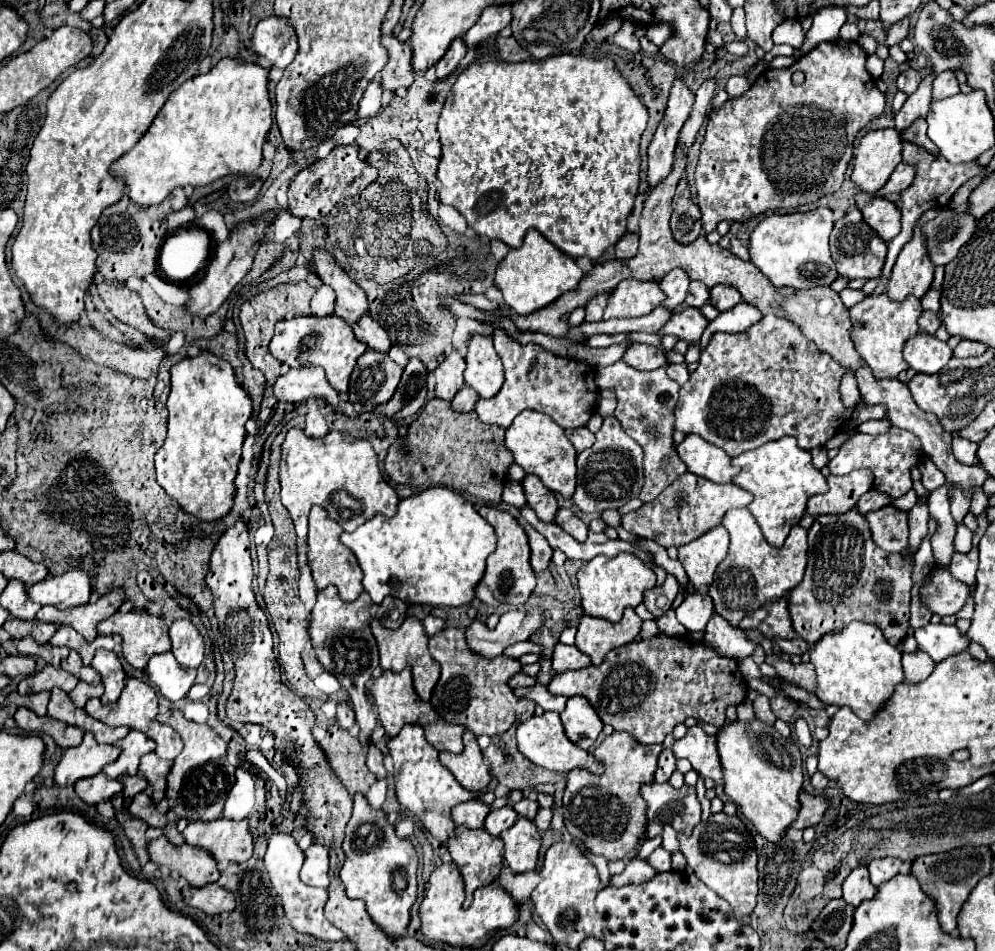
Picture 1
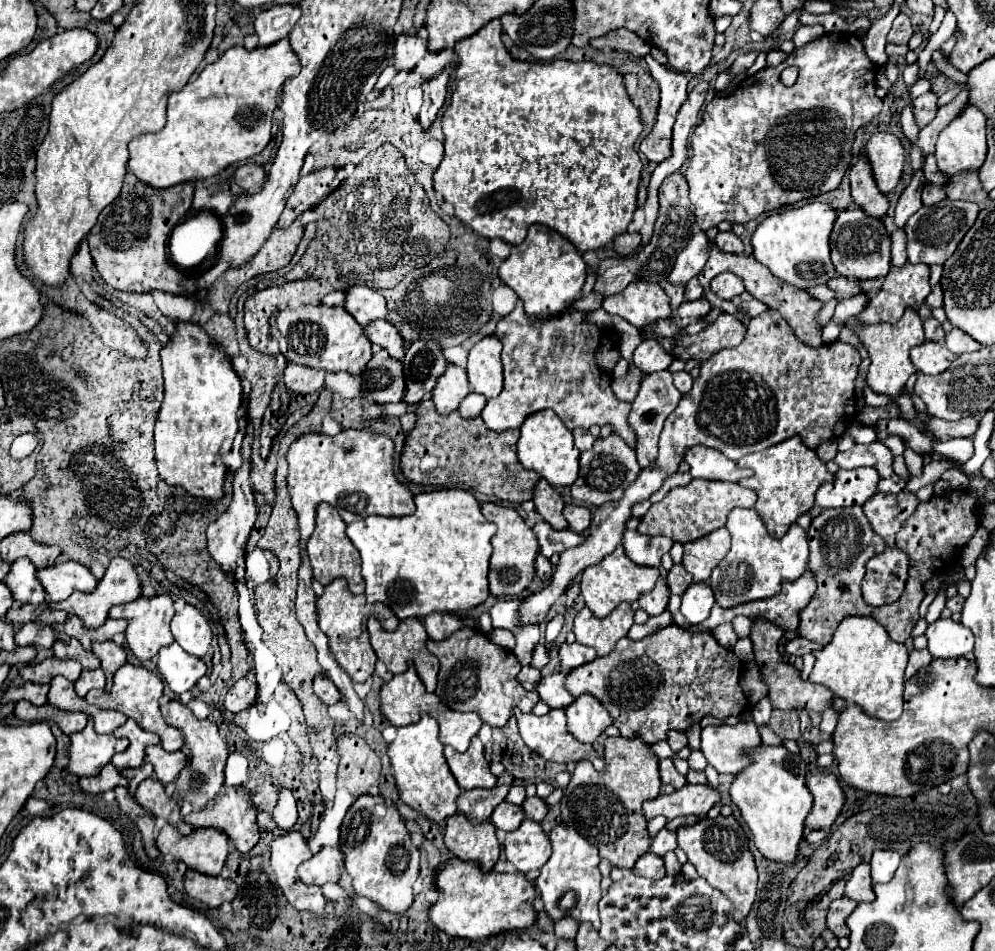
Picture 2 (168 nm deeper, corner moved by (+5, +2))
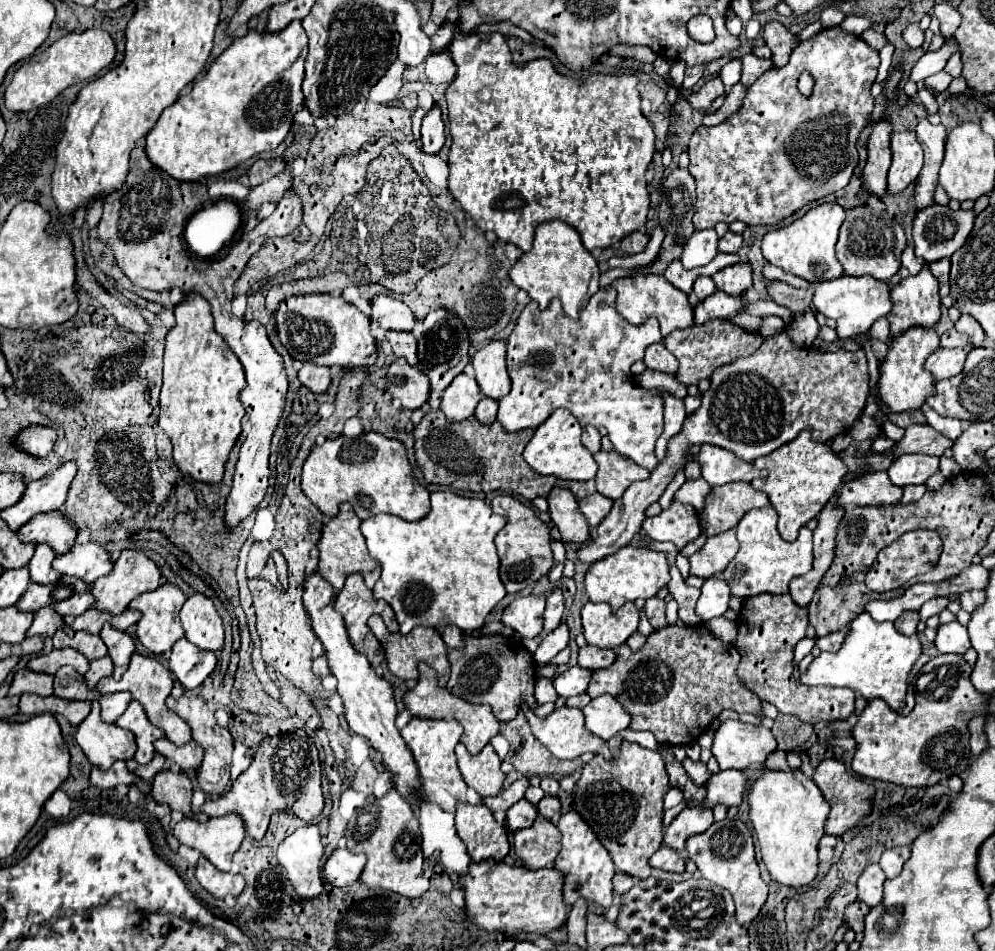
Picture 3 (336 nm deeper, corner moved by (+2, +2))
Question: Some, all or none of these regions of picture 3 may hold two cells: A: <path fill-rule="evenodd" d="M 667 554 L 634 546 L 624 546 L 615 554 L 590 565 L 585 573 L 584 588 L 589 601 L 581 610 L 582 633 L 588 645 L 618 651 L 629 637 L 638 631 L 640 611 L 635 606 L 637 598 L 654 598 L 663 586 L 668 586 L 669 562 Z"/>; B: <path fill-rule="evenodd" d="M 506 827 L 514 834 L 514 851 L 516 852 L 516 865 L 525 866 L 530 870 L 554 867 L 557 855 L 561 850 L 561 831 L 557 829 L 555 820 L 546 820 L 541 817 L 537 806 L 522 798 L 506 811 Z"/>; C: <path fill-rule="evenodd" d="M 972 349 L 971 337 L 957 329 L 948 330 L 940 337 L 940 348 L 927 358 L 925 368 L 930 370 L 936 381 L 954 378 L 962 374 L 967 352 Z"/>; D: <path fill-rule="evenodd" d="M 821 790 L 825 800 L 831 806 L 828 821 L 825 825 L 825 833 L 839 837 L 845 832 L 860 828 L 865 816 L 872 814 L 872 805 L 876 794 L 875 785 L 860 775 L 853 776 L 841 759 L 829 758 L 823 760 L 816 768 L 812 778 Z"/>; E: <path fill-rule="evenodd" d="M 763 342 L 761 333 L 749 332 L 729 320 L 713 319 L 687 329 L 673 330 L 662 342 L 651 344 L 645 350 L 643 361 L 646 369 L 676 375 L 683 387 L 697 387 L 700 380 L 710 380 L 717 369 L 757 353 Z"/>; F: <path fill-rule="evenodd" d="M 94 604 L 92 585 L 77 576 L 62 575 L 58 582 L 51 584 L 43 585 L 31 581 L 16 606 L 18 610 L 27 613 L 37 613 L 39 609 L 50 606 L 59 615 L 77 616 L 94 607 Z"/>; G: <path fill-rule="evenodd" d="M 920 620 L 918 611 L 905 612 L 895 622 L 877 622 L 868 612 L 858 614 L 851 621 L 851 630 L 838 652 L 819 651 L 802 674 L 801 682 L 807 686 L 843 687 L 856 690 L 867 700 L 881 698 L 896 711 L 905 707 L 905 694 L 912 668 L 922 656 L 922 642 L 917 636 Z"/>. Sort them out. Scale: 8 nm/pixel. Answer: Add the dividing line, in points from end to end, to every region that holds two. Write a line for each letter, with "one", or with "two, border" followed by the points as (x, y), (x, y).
A: two, border (589, 601), (606, 602), (614, 610), (626, 601), (632, 602)
B: two, border (539, 814), (530, 826), (517, 829), (513, 833)
C: two, border (940, 347), (961, 347), (967, 351)
D: one
E: two, border (662, 340), (664, 347), (678, 362), (676, 375)
F: one
G: two, border (895, 622), (895, 628), (901, 633), (916, 633)

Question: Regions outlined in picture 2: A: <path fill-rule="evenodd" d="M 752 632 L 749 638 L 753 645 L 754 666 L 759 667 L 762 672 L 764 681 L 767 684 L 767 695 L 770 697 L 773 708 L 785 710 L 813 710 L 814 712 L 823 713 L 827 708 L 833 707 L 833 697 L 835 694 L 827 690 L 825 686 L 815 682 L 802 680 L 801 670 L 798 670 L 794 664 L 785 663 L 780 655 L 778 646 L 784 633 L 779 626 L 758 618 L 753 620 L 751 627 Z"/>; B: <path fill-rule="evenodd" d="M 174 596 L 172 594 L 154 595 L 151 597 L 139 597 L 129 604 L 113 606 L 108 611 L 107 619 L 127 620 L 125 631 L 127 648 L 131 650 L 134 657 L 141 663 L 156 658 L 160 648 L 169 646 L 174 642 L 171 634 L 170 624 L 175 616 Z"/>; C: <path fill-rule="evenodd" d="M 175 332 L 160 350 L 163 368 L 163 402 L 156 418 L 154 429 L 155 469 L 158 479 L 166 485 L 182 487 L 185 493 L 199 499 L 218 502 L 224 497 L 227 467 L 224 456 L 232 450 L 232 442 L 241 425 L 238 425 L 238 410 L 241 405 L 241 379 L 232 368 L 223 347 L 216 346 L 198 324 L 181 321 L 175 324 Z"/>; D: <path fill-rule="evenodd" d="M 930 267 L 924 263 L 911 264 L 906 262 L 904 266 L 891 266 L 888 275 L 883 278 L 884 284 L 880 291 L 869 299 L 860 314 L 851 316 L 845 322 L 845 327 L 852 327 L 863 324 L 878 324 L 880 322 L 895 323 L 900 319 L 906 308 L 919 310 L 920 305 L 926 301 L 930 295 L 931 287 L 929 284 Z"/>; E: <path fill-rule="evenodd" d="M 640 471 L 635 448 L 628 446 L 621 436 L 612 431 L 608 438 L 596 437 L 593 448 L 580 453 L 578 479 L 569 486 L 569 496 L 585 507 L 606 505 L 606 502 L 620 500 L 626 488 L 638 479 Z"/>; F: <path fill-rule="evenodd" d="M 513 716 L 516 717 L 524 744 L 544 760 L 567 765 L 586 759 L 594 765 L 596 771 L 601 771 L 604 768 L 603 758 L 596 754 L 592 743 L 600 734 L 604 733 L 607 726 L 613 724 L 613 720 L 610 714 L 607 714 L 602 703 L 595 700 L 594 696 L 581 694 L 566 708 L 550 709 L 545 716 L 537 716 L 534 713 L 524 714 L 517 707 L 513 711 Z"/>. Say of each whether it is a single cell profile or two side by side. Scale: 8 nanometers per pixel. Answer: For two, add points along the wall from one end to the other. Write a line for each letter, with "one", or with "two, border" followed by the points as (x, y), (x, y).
A: one
B: one
C: one
D: one
E: one
F: two, border (564, 709), (567, 729), (578, 740), (591, 743)

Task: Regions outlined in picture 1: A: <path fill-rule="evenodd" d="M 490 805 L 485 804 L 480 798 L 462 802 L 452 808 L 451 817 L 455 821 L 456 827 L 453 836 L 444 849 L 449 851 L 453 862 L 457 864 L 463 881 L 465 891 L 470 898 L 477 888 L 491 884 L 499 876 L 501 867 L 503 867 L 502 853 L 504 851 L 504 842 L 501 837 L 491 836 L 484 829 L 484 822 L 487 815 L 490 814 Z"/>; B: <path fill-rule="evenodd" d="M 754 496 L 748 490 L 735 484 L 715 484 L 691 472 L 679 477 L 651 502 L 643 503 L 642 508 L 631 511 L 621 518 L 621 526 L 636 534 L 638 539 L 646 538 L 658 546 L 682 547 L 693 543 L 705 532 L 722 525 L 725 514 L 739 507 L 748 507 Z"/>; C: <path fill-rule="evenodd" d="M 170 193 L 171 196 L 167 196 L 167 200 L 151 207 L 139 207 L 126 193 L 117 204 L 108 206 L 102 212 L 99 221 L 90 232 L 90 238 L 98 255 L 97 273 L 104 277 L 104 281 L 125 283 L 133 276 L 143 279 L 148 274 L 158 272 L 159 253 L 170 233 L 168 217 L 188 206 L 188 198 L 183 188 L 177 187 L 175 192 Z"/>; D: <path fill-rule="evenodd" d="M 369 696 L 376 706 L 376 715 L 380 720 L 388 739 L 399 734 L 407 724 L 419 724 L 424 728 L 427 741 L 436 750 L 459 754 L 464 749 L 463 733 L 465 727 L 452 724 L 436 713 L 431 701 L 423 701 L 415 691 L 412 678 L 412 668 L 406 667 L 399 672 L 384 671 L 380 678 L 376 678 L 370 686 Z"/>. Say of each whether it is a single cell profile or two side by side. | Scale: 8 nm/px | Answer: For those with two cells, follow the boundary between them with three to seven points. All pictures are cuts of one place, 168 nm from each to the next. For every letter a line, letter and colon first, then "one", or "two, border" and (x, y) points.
A: two, border (456, 826), (470, 827), (483, 828)
B: one
C: one
D: one

